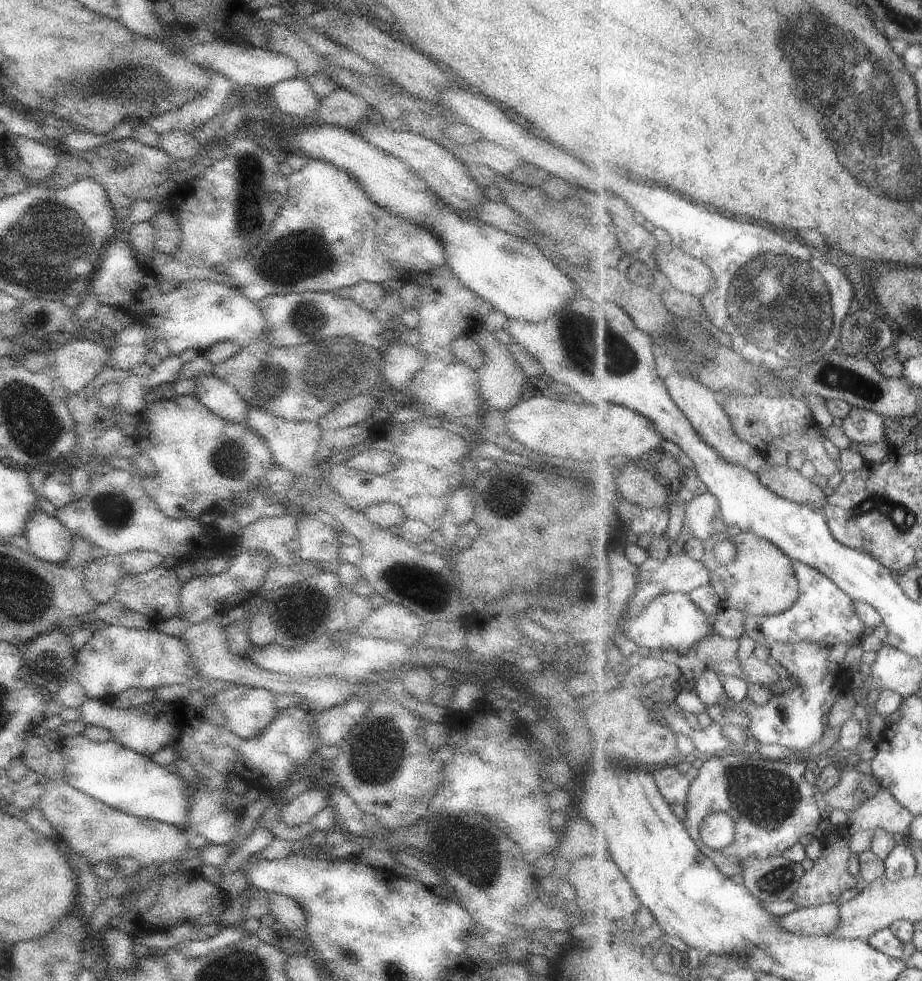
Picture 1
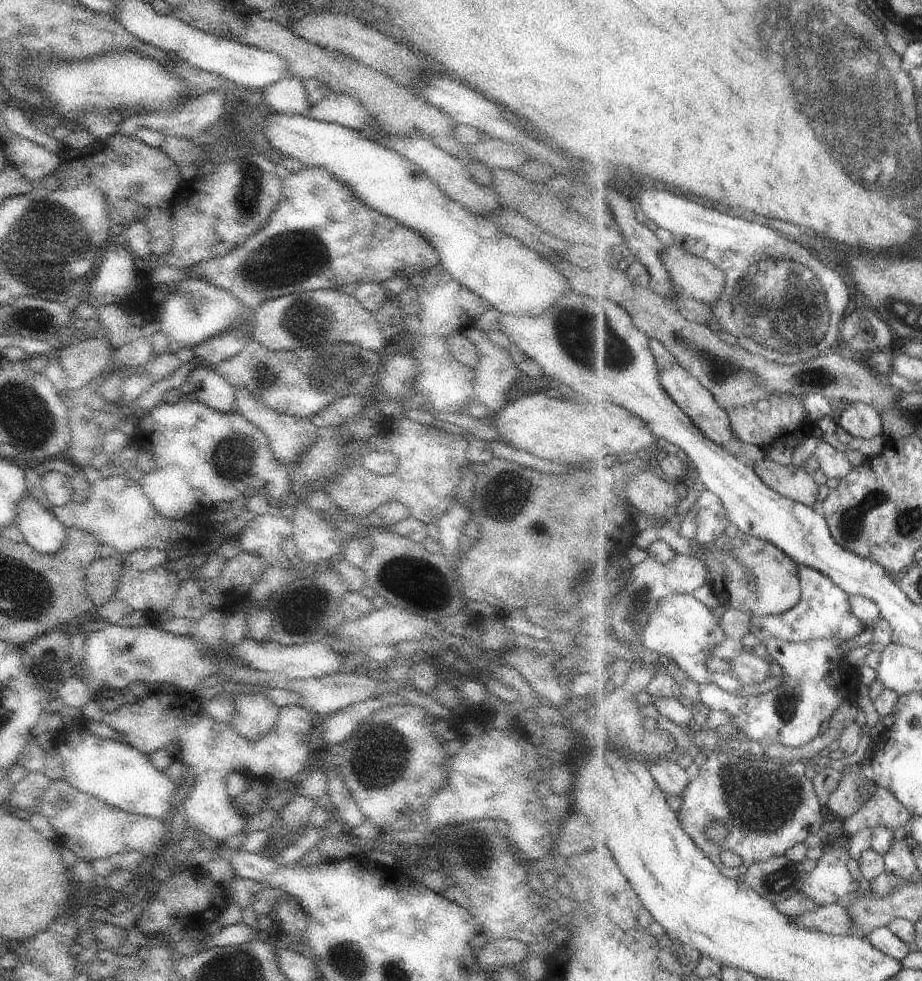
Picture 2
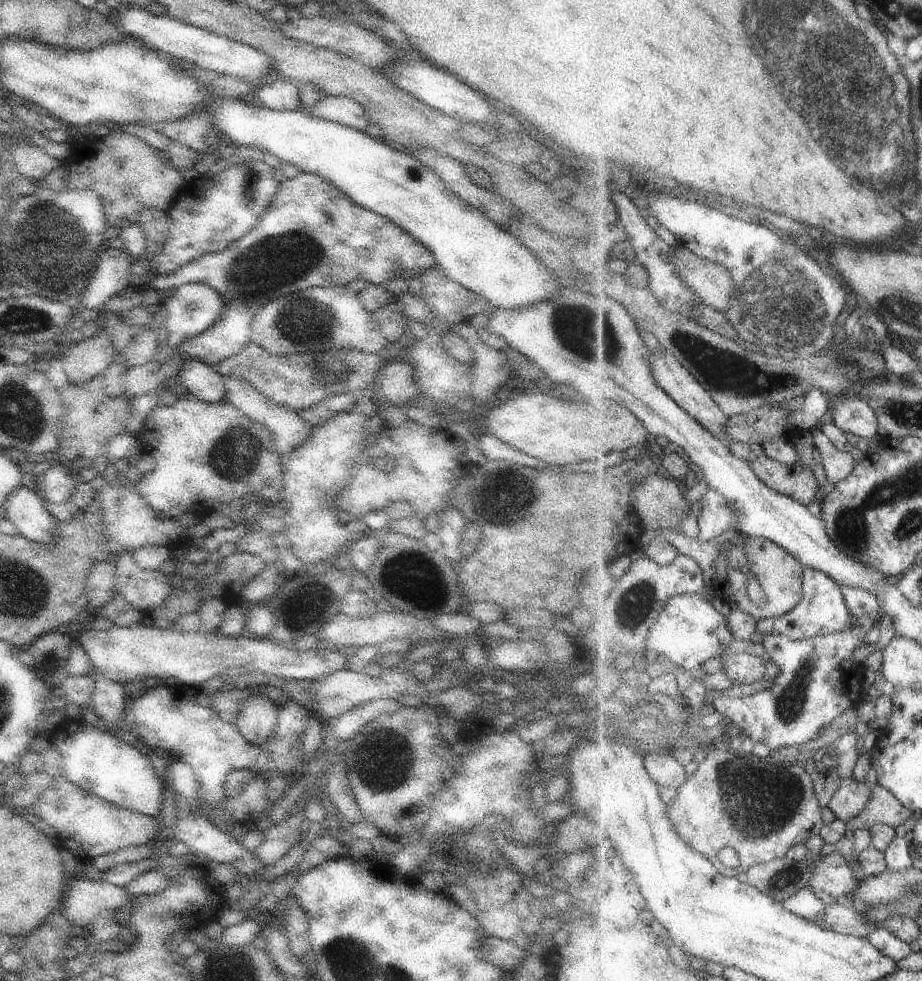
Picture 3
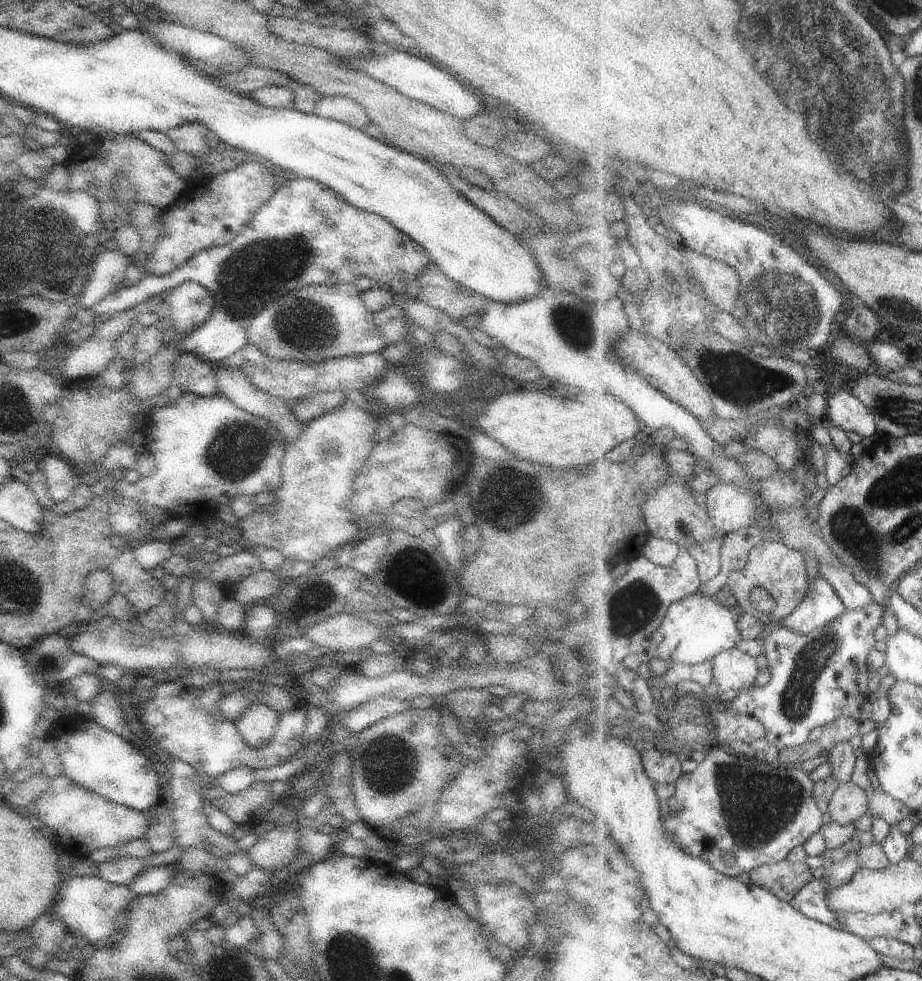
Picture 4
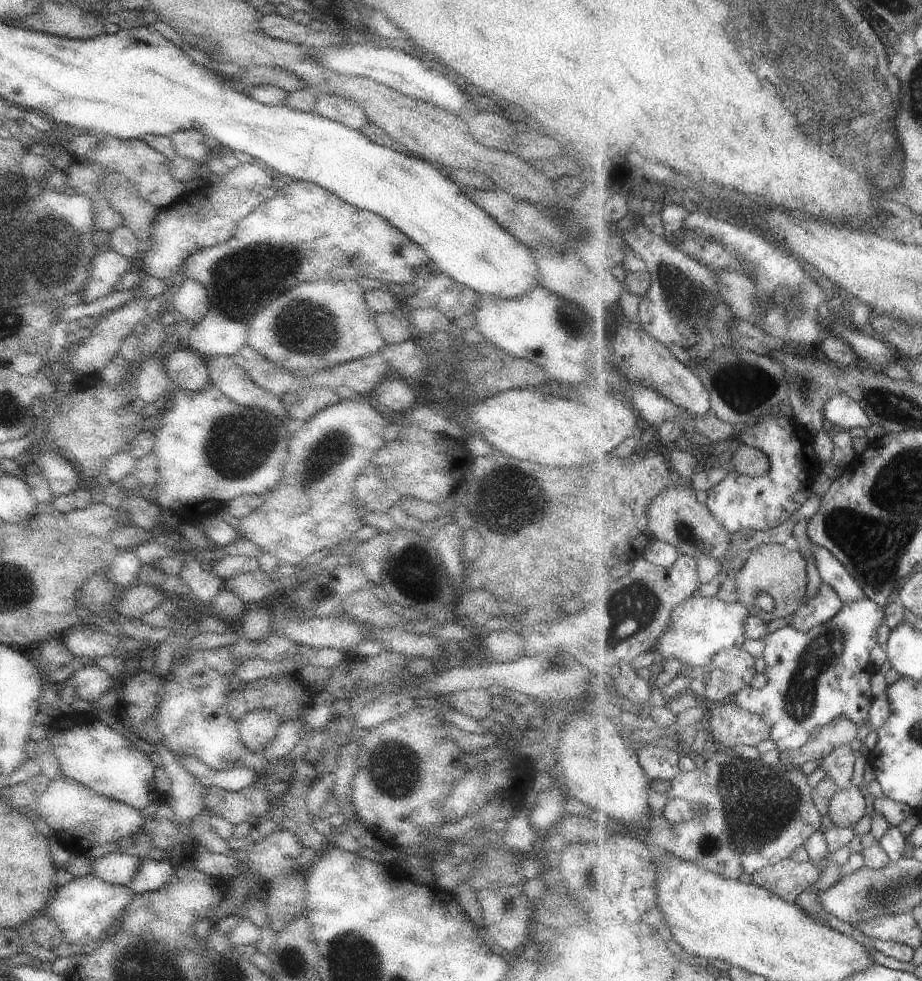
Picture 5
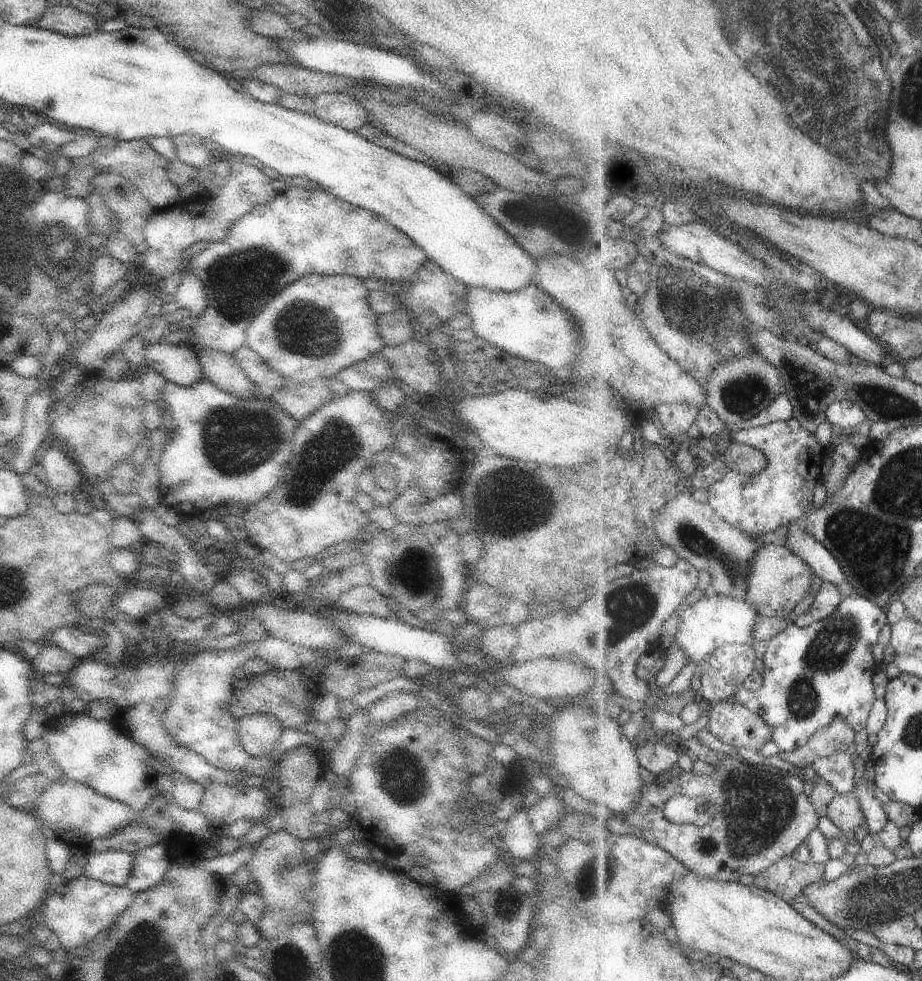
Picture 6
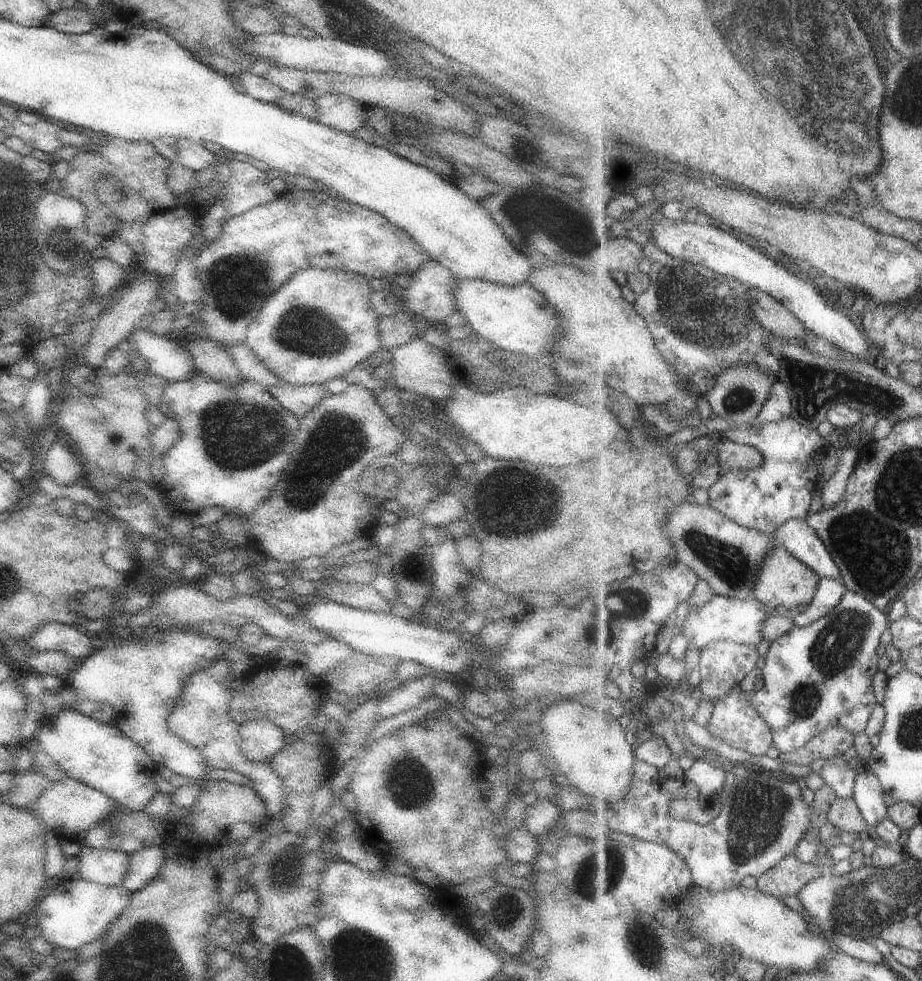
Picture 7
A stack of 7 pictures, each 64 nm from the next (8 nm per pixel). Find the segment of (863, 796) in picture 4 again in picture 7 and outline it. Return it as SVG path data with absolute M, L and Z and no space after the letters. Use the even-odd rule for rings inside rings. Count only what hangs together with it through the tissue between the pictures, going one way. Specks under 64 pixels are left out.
M838 796L829 809L827 822L838 831L853 832L862 837L870 833L870 824L853 797L844 799Z

